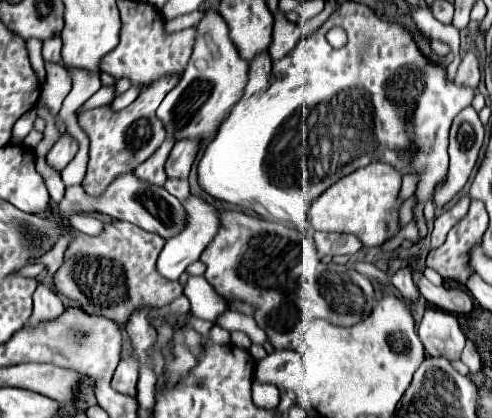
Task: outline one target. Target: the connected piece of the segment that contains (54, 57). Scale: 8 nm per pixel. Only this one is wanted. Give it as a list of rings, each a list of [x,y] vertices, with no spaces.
[[[53,37],[53,39],[47,39],[43,41],[43,61],[55,61],[57,65],[63,65],[63,59],[61,59],[61,39],[59,37]]]

